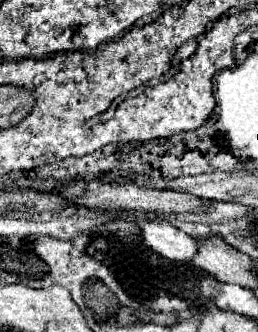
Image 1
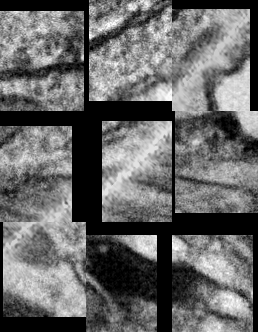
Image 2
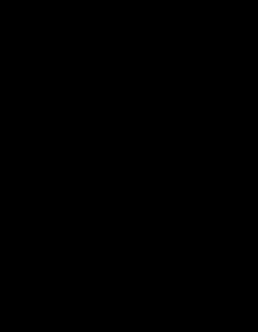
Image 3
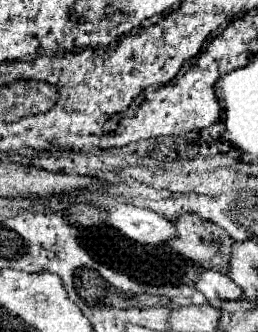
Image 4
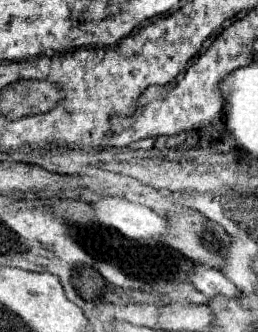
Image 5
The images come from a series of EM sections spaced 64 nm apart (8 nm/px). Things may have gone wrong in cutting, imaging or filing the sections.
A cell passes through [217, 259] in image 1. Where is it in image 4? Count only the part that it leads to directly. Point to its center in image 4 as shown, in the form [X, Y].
[206, 243]

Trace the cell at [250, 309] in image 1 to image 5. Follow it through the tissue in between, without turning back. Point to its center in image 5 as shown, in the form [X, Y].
[206, 279]

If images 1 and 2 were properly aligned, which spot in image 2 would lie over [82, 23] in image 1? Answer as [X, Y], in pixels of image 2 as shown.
[74, 39]

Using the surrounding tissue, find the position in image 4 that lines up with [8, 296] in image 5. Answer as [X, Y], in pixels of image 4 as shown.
[8, 296]

